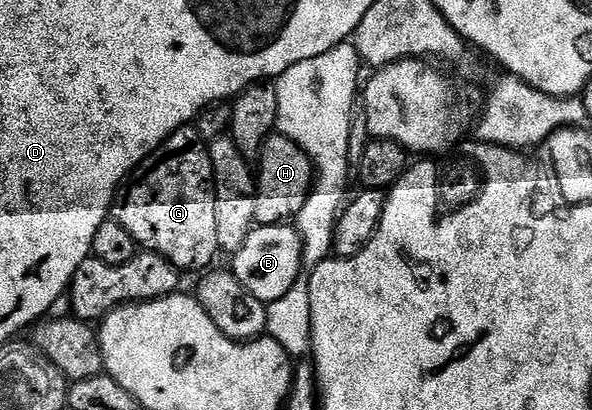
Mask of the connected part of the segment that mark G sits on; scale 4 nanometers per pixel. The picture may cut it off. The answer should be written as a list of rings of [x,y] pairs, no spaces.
[[[186,125],[176,131],[134,169],[133,174],[118,190],[111,215],[119,221],[119,225],[123,225],[123,229],[127,229],[127,233],[131,233],[131,237],[135,237],[138,248],[159,253],[182,273],[201,273],[214,266],[213,258],[219,255],[219,248],[215,237],[213,166],[209,156],[209,143],[201,138],[196,126]]]

